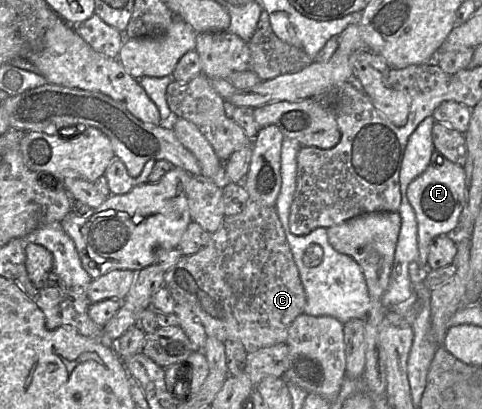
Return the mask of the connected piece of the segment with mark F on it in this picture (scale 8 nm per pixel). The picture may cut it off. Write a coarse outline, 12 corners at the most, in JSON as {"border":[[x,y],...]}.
{"border":[[434,150],[407,188],[418,223],[418,263],[458,229],[465,169]]}

